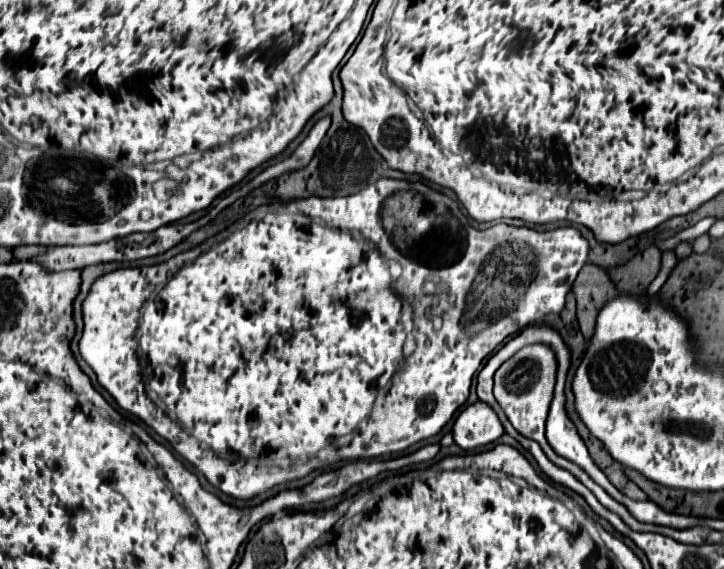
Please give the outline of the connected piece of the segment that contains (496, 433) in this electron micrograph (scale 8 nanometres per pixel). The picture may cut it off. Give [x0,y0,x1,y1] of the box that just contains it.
[452,401,504,451]

